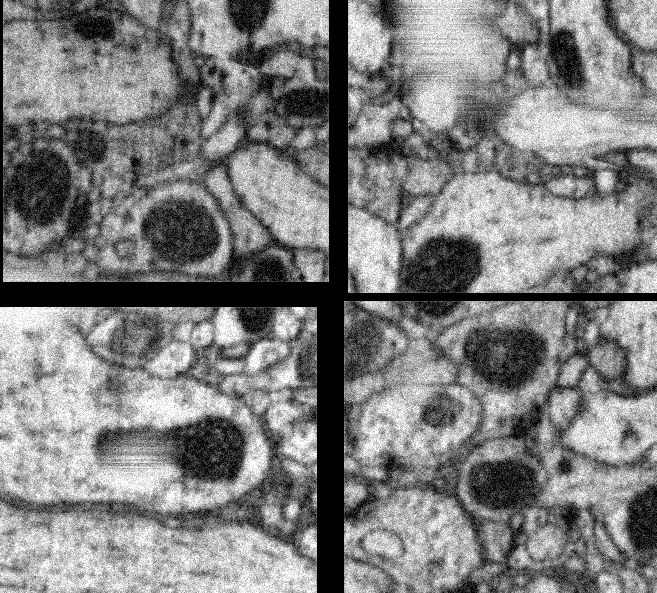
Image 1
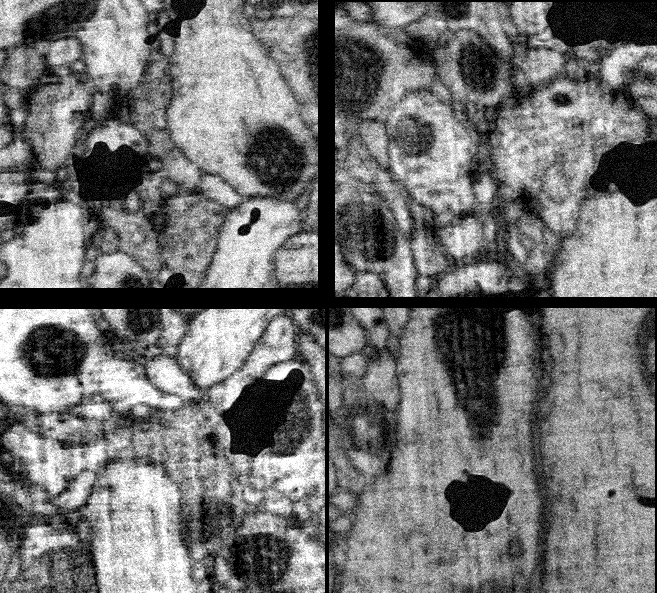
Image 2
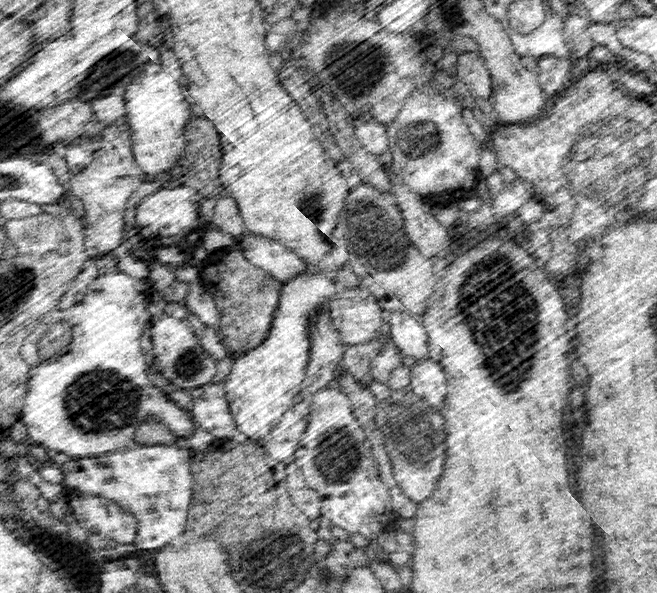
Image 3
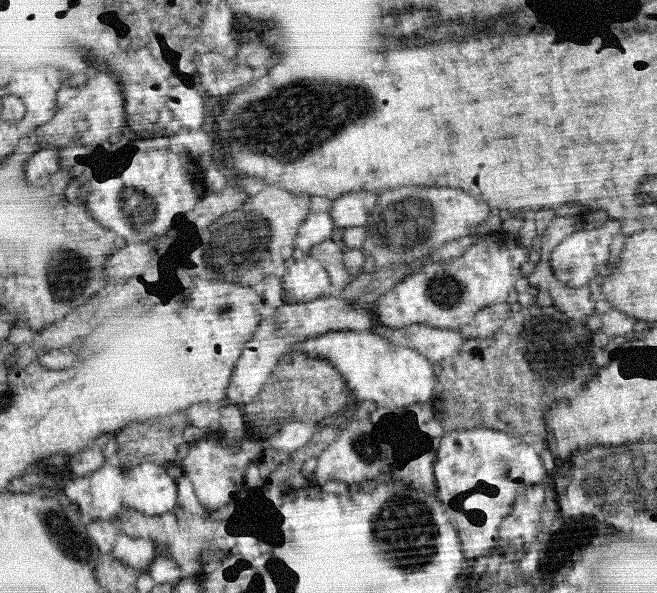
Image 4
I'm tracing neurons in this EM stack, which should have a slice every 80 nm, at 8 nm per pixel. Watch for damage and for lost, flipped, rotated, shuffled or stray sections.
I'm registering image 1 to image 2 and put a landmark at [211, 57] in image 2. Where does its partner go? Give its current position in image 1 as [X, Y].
[542, 228]

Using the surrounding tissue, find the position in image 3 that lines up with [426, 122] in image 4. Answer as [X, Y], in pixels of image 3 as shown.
[507, 448]

